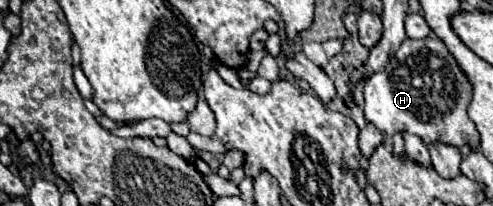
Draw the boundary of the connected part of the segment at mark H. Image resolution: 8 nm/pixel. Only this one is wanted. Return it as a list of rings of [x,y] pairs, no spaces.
[[[407,38],[387,68],[375,72],[365,82],[365,118],[375,124],[385,138],[391,138],[393,132],[413,132],[421,136],[425,144],[441,140],[457,148],[463,144],[477,146],[477,128],[467,116],[469,100],[469,80],[465,80],[465,74],[437,38]]]

